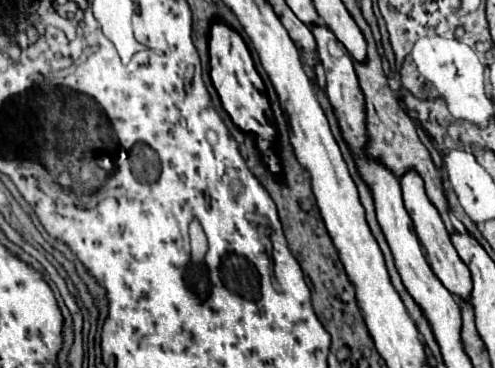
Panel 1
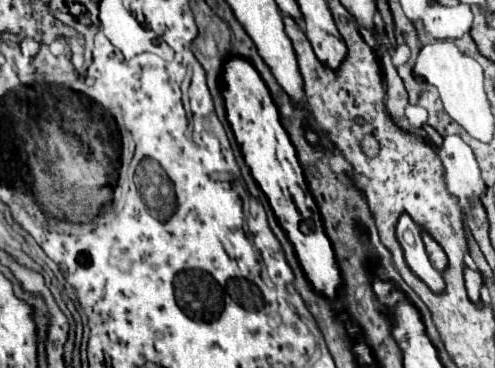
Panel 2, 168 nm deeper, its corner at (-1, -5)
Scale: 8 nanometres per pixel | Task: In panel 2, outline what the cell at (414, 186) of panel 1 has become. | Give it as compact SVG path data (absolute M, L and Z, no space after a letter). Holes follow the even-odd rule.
M421 230L421 238L425 244L425 250L429 254L429 260L433 264L433 268L437 268L437 272L445 272L449 268L449 260L445 256L445 250L441 248L441 244L437 244L437 240L433 240L433 236L429 236L429 232Z

